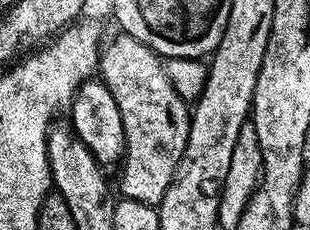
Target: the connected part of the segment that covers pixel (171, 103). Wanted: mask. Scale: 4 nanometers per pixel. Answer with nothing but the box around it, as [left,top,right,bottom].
[98,33,191,208]

